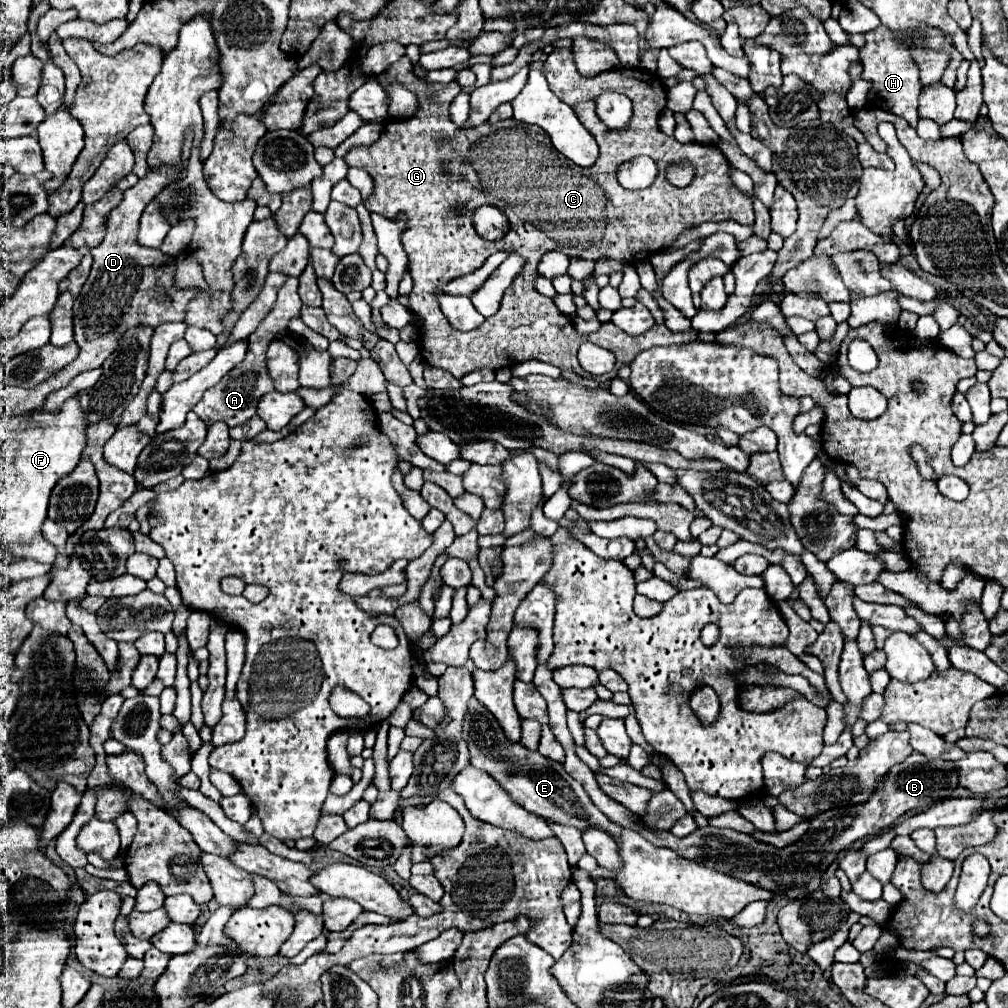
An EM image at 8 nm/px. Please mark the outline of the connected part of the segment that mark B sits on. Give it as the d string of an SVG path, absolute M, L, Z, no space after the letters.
M539 665L533 685L537 687L537 691L543 695L543 699L547 701L549 707L549 727L553 731L553 735L557 737L557 741L565 747L567 751L567 759L565 759L565 771L583 785L583 789L589 793L589 797L593 799L593 803L605 813L609 815L611 821L637 831L639 835L643 835L645 839L649 839L651 843L655 843L657 847L669 847L673 851L677 851L679 855L693 859L709 869L721 871L721 873L729 873L733 877L741 877L743 881L749 881L753 885L759 885L763 889L773 891L775 895L783 893L789 895L791 899L797 897L805 897L809 893L813 893L819 885L821 885L821 875L825 873L825 869L835 861L835 857L849 849L855 841L867 837L867 835L881 835L885 831L889 831L893 827L893 823L897 821L897 817L901 817L903 813L915 809L927 809L929 805L937 803L939 799L949 797L957 787L959 787L959 775L957 775L957 767L953 765L953 761L945 761L945 759L927 759L921 753L913 753L909 755L903 763L895 765L885 779L881 781L881 785L877 785L877 793L873 793L873 797L865 803L865 805L851 805L851 807L835 807L829 809L825 813L819 813L817 817L809 819L811 829L803 835L803 839L799 839L797 843L785 847L785 849L773 849L771 845L761 845L761 841L753 841L751 835L745 833L737 833L733 829L717 829L717 827L699 827L695 829L691 835L687 837L675 837L671 831L657 831L647 827L645 823L641 823L639 817L635 817L633 813L629 813L626 809L613 801L611 797L607 797L595 779L595 773L573 753L573 737L569 737L569 729L567 729L567 709L563 705L563 697L561 697L561 687L553 681L553 671L549 671L547 665Z

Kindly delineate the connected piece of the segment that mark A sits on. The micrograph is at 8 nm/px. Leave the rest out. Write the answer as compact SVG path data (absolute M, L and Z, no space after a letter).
M289 277L287 283L279 289L277 293L277 301L273 305L273 309L267 313L267 317L259 323L259 327L249 335L249 345L247 345L247 355L245 359L233 367L215 387L211 387L203 399L193 407L193 411L197 413L197 417L205 423L205 425L213 425L217 421L223 421L227 423L229 427L235 427L235 425L241 425L245 421L249 421L253 415L255 415L255 409L257 409L257 401L273 391L273 381L269 379L269 373L265 369L265 353L267 353L267 347L269 343L275 339L275 335L281 331L281 329L287 329L287 323L289 319L293 317L299 317L299 311L301 311L301 299L299 299L299 293L297 293L297 285L299 285L299 279L297 277Z

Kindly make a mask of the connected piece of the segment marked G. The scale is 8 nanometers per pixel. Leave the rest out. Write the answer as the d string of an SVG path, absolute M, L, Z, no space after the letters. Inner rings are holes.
M407 55L401 57L399 61L395 61L393 65L389 65L381 75L377 75L373 79L379 85L385 85L385 81L403 83L403 87L407 87L417 97L419 107L411 117L405 117L405 119L389 117L385 121L381 137L369 147L351 147L349 153L345 155L345 161L351 167L365 169L373 179L373 193L363 203L369 213L377 213L377 215L381 215L385 219L391 219L391 221L395 221L399 217L405 219L405 231L401 235L401 243L403 243L403 249L405 249L405 253L409 257L409 273L411 273L413 283L415 283L413 291L409 293L409 307L419 317L421 357L429 365L441 367L441 369L449 371L453 377L461 379L463 375L471 373L475 369L483 369L483 367L501 369L501 367L509 367L513 363L539 359L539 361L555 365L559 369L573 369L577 375L589 379L591 373L583 371L579 361L577 361L577 349L584 341L590 341L604 349L609 349L617 357L617 365L613 367L613 371L597 377L597 383L607 385L613 377L617 377L617 371L623 365L629 365L641 351L657 347L657 345L691 343L691 341L697 339L695 329L689 329L689 331L683 331L683 333L673 333L665 325L653 325L649 331L645 331L645 333L641 333L637 337L631 337L625 331L617 329L611 321L602 323L600 329L589 337L579 335L575 331L575 327L571 325L571 321L555 307L555 303L549 297L543 297L533 289L533 277L537 275L537 261L541 259L541 253L547 253L549 249L563 251L565 241L553 241L553 237L549 237L549 233L545 233L545 229L535 225L535 221L531 221L529 217L521 217L521 209L517 209L517 197L513 197L513 201L505 201L503 195L501 195L501 193L513 193L513 189L537 189L537 181L541 181L541 177L553 177L553 173L557 173L557 149L553 147L547 133L537 125L525 125L525 123L519 123L515 119L499 121L495 125L485 123L485 125L471 127L471 129L459 129L449 119L449 103L453 101L455 87L459 87L459 85L457 83L447 83L447 85L433 85L431 87L429 83L421 81L419 77L413 77L413 63L409 63ZM443 163L449 165L451 173L441 173L439 171L439 167ZM481 205L495 205L495 207L503 209L505 215L509 215L509 233L505 233L503 239L485 241L473 229L471 217L473 217L473 211L477 207L481 207ZM497 251L511 251L511 253L521 255L525 259L523 271L519 273L519 281L513 281L507 287L503 303L501 303L499 311L493 317L485 319L479 329L461 333L461 331L453 329L451 323L447 321L447 317L441 313L441 309L437 305L437 299L435 299L435 289L443 291L443 287L451 279L477 271L487 261L487 257L497 253Z

